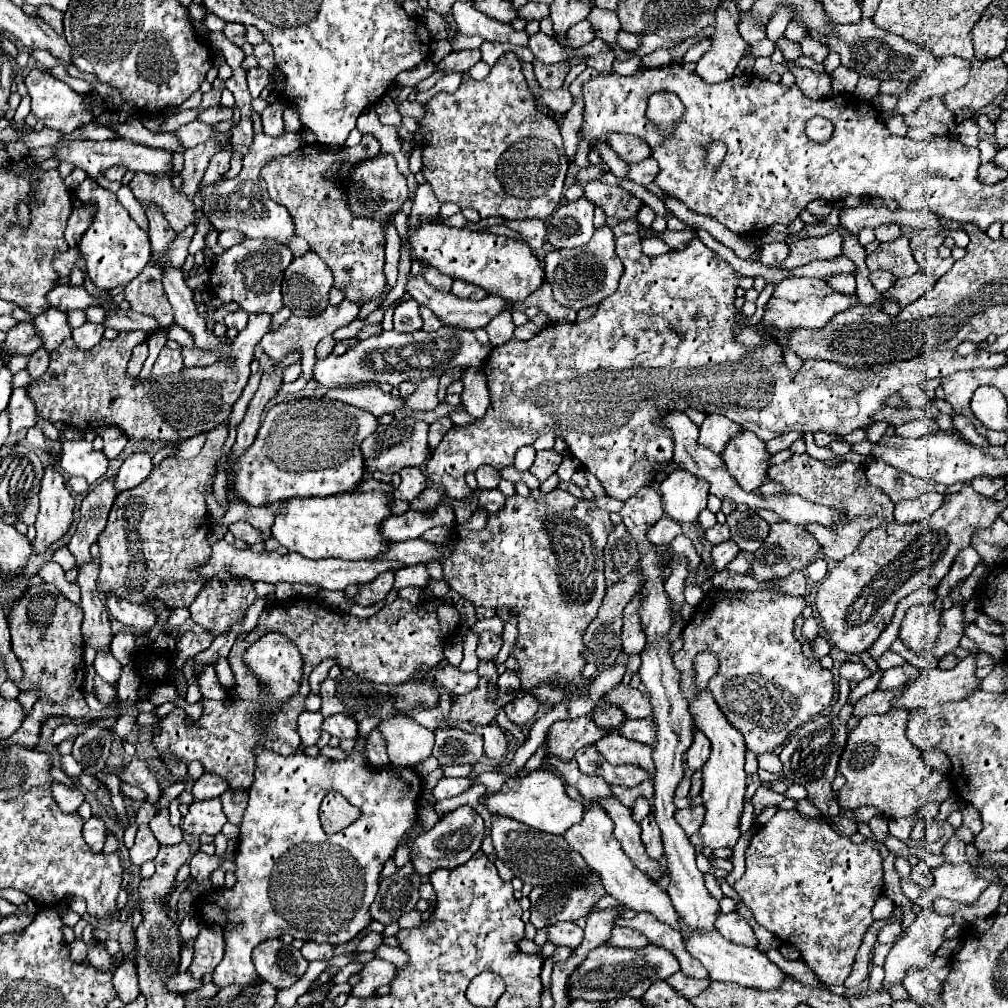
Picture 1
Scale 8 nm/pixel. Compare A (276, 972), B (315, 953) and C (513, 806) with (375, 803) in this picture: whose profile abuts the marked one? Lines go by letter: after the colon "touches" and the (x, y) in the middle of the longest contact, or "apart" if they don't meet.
A: touches (254, 948)
B: touches (320, 942)
C: apart

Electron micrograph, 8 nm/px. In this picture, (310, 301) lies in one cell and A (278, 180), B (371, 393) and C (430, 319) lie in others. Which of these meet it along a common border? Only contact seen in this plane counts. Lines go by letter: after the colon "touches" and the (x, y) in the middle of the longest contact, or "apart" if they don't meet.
A: touches (325, 264)
B: apart
C: apart

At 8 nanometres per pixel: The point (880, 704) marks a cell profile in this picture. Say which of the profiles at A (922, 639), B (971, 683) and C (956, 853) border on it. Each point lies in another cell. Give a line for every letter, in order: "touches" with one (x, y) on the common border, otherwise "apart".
A: apart
B: touches (896, 697)
C: apart

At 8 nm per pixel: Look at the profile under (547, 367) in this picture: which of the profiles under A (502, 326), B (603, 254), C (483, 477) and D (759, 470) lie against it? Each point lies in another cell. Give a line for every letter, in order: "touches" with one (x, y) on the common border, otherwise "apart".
A: touches (503, 343)
B: touches (620, 276)
C: touches (488, 465)
D: touches (756, 435)

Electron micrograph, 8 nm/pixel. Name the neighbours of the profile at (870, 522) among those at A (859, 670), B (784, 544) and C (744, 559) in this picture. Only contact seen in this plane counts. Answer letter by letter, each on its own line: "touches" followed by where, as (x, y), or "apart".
A: apart
B: touches (813, 536)
C: apart

